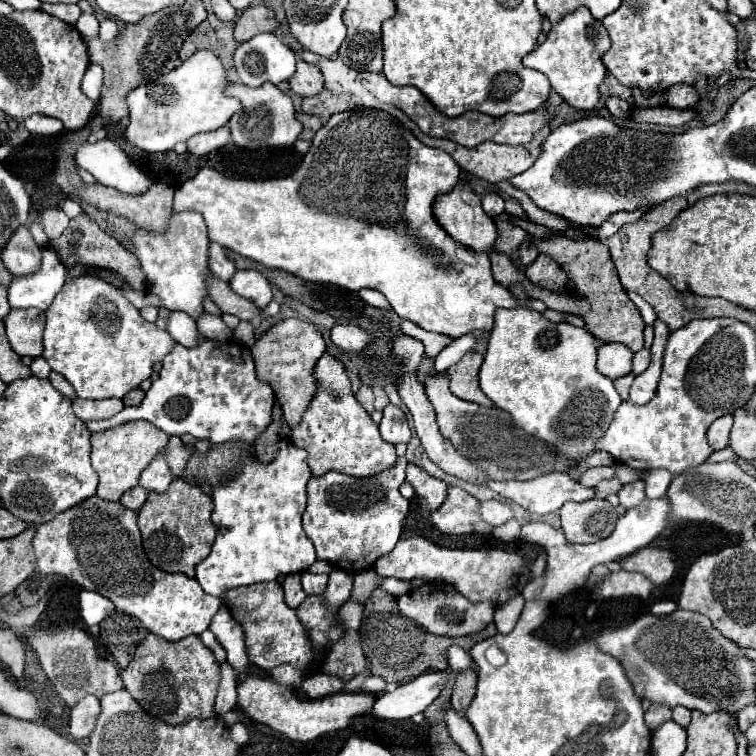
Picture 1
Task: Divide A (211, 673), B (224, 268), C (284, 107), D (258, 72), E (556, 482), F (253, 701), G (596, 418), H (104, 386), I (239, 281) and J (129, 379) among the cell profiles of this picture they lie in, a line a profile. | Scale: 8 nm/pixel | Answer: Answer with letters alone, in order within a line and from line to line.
A
B
C
D
E
F
G
H J
I

